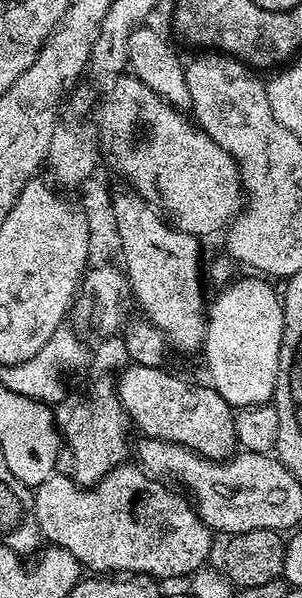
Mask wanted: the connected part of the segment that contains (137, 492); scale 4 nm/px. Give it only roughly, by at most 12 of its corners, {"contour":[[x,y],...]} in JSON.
{"contour":[[122,463],[33,489],[38,531],[94,574],[159,582],[215,537],[174,488]]}

